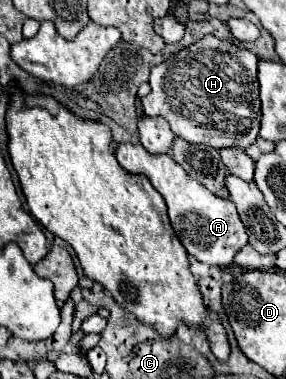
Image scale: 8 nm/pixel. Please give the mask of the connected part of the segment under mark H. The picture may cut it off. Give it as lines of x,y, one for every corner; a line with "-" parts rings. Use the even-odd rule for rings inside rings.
211,34
173,54
169,60
151,68
151,92
143,96
143,108
147,116
165,116
171,130
185,138
191,144
207,144
213,148
237,146
247,150
257,134
261,122
261,100
259,100
259,84
257,84
257,62
259,58
245,48
235,46
229,40
215,38

